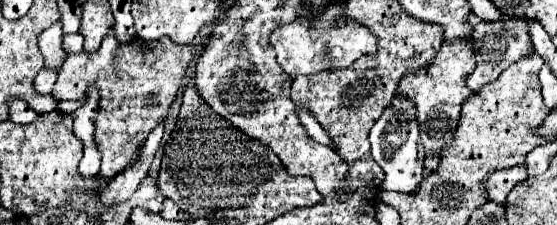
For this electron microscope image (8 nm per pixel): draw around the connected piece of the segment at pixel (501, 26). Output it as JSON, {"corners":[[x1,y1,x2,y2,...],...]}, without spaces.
{"corners":[[510,19,510,21,480,21,474,31,472,31,472,41,474,41,474,57,476,57,476,69,474,73,468,75,468,87,472,91,478,91,486,83,498,79,498,75,518,61,520,57,528,55,532,51,530,35,526,31,526,23,520,19]]}

